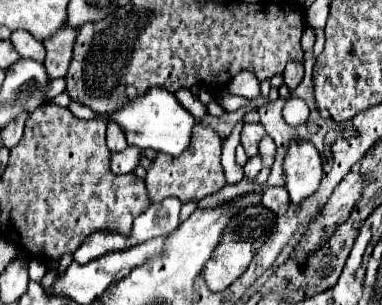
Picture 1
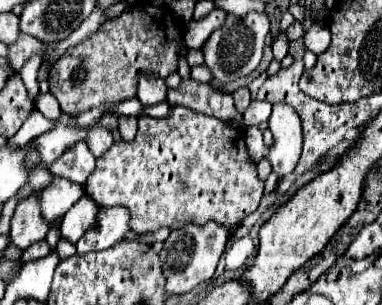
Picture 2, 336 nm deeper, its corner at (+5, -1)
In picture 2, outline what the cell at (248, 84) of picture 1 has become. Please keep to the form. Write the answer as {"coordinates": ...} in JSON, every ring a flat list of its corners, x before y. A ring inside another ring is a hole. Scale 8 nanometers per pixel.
{"coordinates":[[251,11,243,17,227,13,225,23,217,31,213,31,211,37,203,43,201,51,205,57,205,65,211,69,213,77,221,83,229,83,229,81,247,77,251,71,257,69,257,65,261,61,267,33,269,33,269,19,265,13]]}

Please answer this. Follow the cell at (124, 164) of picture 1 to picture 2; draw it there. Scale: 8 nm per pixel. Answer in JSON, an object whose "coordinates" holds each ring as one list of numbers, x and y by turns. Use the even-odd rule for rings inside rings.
{"coordinates":[[77,141,71,149,67,149,57,161,53,161,49,165,49,171,55,177,63,177,67,181,83,185,87,181,87,177,93,173,95,161,97,159,87,149,87,145,83,141]]}

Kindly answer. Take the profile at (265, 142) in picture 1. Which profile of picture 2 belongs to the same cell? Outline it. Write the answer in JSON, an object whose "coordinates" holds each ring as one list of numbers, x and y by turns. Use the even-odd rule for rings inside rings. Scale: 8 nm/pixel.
{"coordinates":[[253,101,247,111,243,113,243,121,247,123,247,127,253,127,253,125,259,125,263,121,267,121,271,115,271,105,269,103,263,103,263,101]]}

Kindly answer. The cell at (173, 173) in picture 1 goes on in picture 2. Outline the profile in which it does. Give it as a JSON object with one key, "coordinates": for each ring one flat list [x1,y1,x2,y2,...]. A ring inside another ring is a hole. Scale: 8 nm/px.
{"coordinates":[[181,105,171,107,169,115,163,119,141,115,135,139,113,143,113,147,97,159,97,167,87,179,87,195,99,207,125,207,131,217,129,229,133,233,161,227,179,229,189,223,205,225,207,221,217,221,231,231,257,209,263,197,263,181,257,177,257,163,249,155,243,135,245,131,239,127,235,129,231,123,189,111]]}

